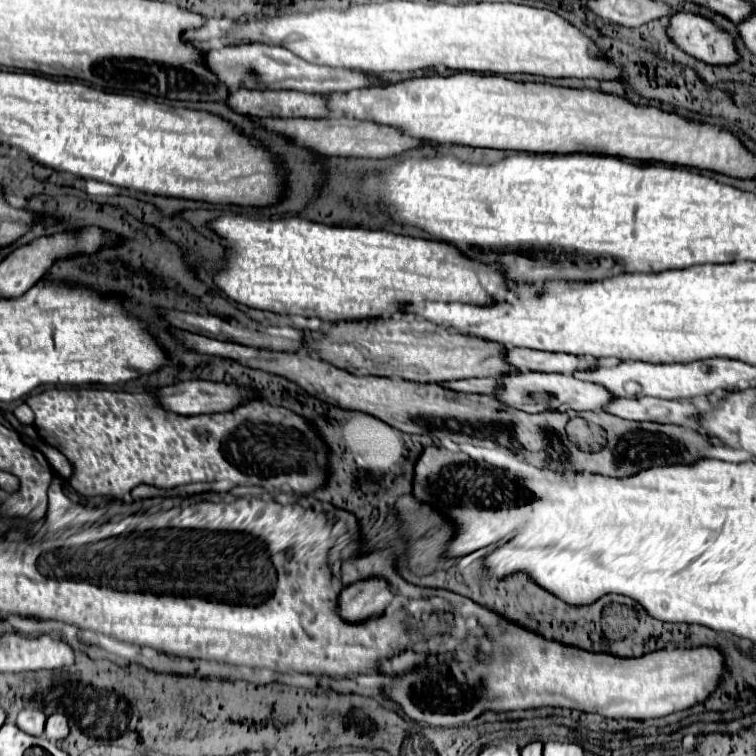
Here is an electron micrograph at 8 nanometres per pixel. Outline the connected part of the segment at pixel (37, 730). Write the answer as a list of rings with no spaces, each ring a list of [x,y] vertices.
[[[24,708],[24,710],[18,712],[16,724],[32,736],[42,736],[44,724],[46,724],[46,714],[38,708]]]

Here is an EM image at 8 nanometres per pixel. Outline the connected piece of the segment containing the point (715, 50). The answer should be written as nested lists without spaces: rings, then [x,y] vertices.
[[[678,12],[670,18],[666,34],[682,52],[706,64],[732,64],[738,60],[732,38],[702,16]]]

